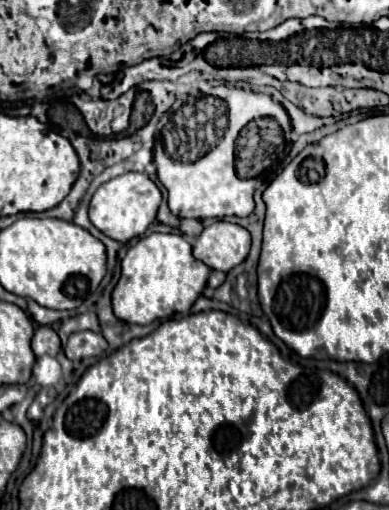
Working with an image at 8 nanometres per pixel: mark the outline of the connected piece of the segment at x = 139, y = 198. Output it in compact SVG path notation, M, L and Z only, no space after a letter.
M123 173L113 177L111 181L103 183L89 205L89 219L91 223L103 231L107 237L127 243L133 237L139 237L147 231L147 227L155 221L157 209L161 203L159 187L147 177L147 173Z

